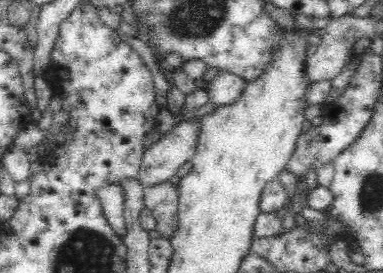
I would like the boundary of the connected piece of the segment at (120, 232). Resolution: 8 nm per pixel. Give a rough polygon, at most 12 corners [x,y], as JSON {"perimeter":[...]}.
{"perimeter":[[114,182],[95,189],[103,216],[122,240],[124,200]]}

